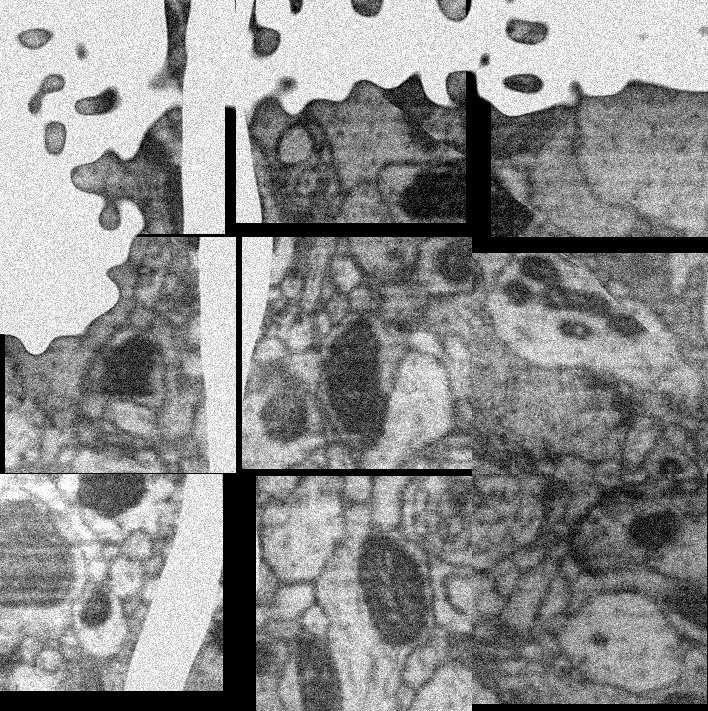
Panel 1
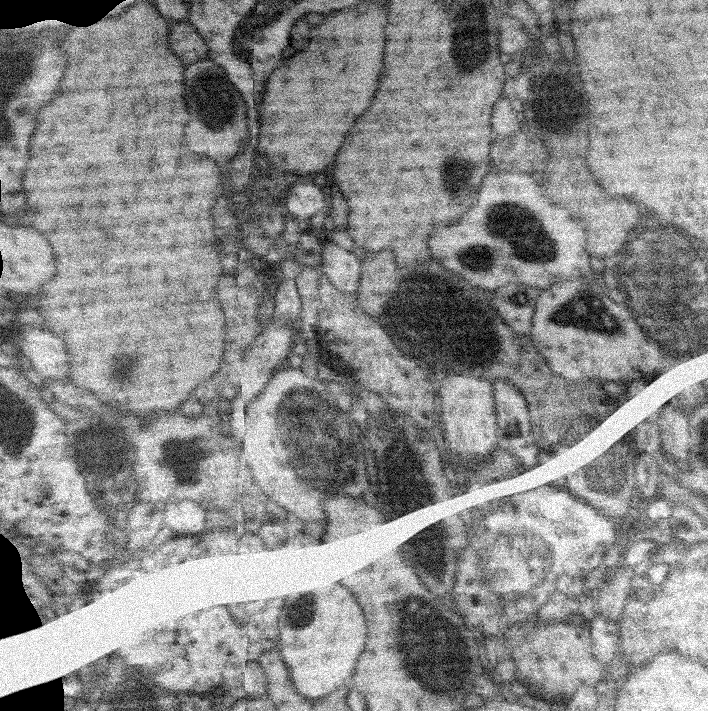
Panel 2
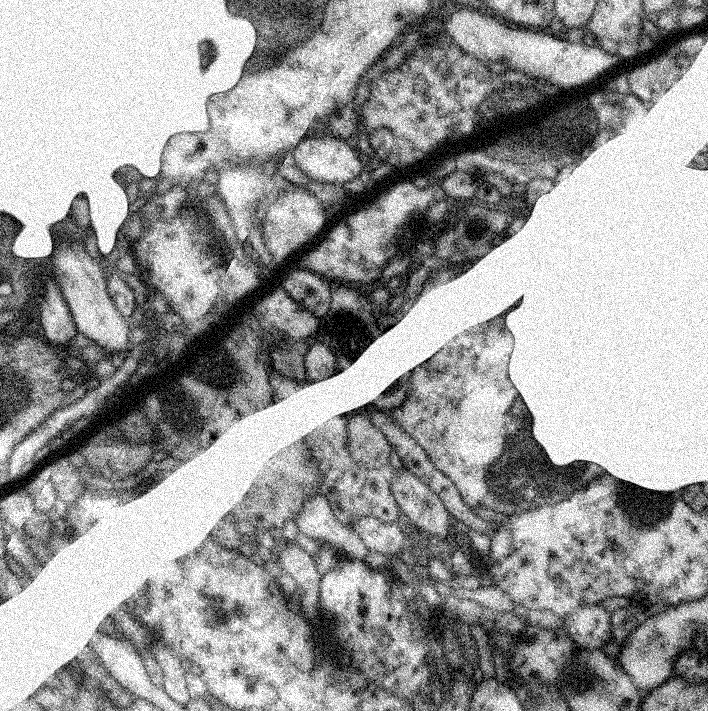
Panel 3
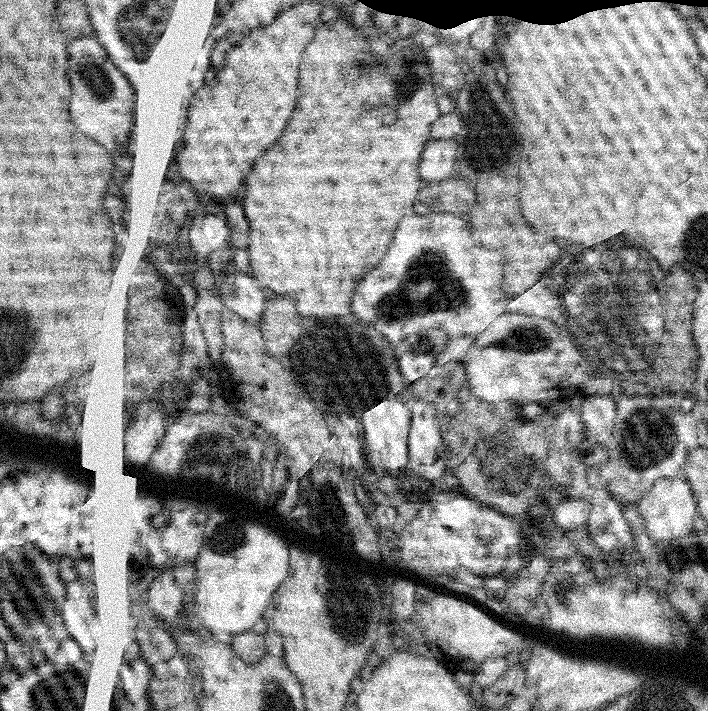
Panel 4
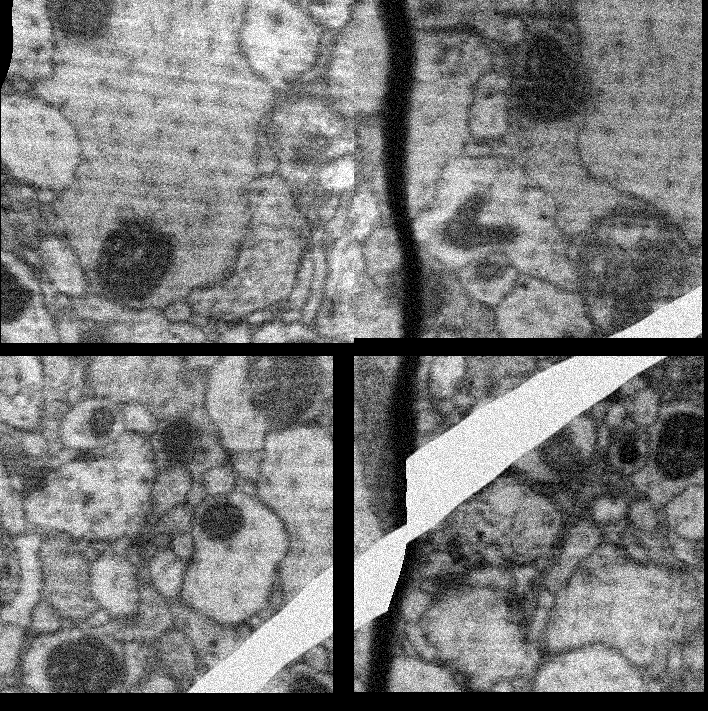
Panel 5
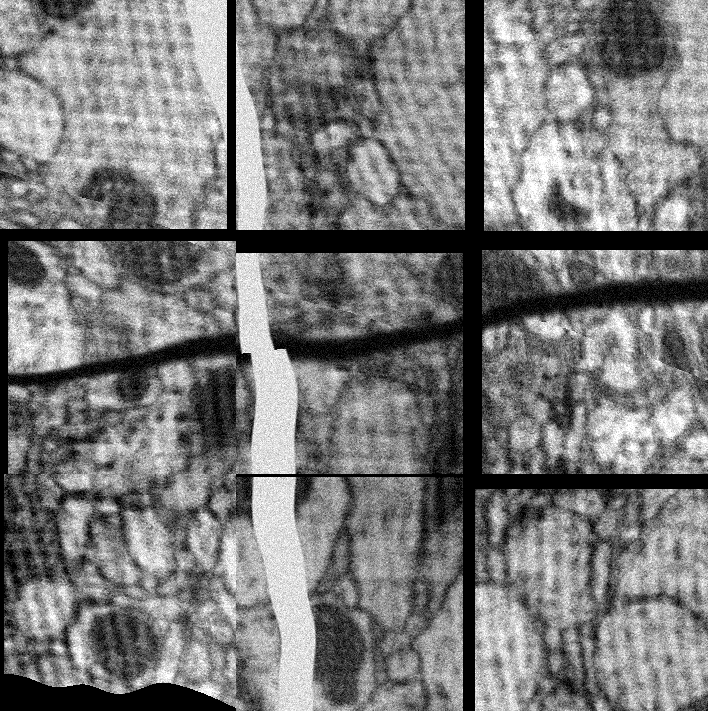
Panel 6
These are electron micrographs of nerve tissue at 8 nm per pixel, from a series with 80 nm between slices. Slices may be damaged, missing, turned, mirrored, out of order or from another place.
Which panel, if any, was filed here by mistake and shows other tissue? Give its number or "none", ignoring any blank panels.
3

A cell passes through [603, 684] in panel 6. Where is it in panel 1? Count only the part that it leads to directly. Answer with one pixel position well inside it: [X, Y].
[620, 638]

